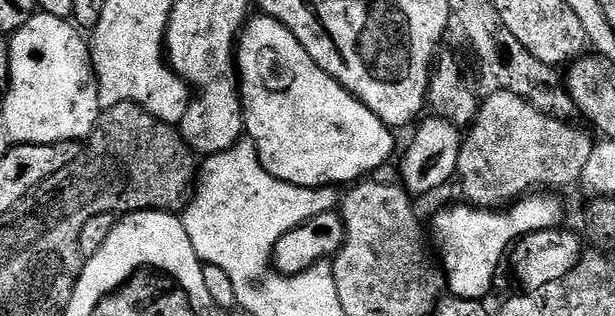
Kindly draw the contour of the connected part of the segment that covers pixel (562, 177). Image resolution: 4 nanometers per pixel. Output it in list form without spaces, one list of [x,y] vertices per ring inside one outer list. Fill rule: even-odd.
[[[494,91],[487,101],[485,98],[479,104],[474,123],[469,126],[462,143],[456,181],[457,184],[462,184],[462,193],[467,197],[463,198],[473,208],[502,211],[535,191],[558,191],[554,189],[577,186],[582,180],[584,166],[592,155],[596,141],[576,126],[577,124],[536,111],[532,103],[520,99],[520,95],[512,95],[512,91]]]

